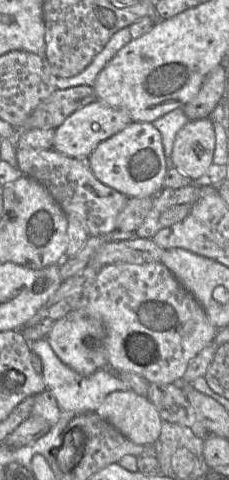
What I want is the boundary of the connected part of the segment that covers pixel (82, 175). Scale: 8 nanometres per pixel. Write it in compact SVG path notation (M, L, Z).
M16 147L16 160L17 168L23 175L40 182L65 215L77 218L90 236L106 235L116 230L117 217L128 197L101 183L92 173L87 159L68 157L53 148L37 150Z

